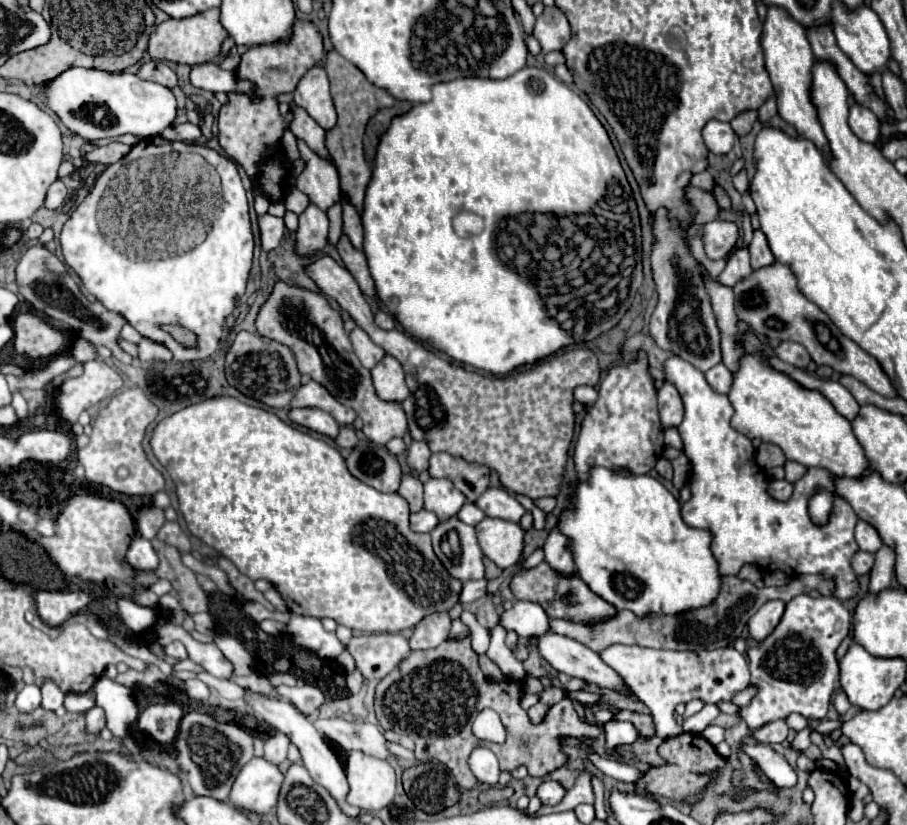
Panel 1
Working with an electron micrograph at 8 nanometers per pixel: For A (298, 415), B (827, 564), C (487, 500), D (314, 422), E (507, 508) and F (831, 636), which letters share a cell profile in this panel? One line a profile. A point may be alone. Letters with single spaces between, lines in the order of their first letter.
A D
B
C E
F

